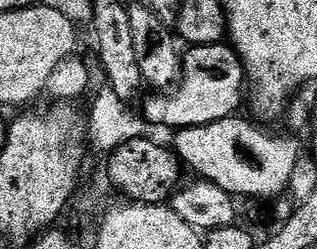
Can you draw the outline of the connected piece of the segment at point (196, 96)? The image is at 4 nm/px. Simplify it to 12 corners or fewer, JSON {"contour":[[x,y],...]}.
{"contour":[[230,43],[186,49],[176,100],[141,116],[176,130],[229,118],[249,81]]}

